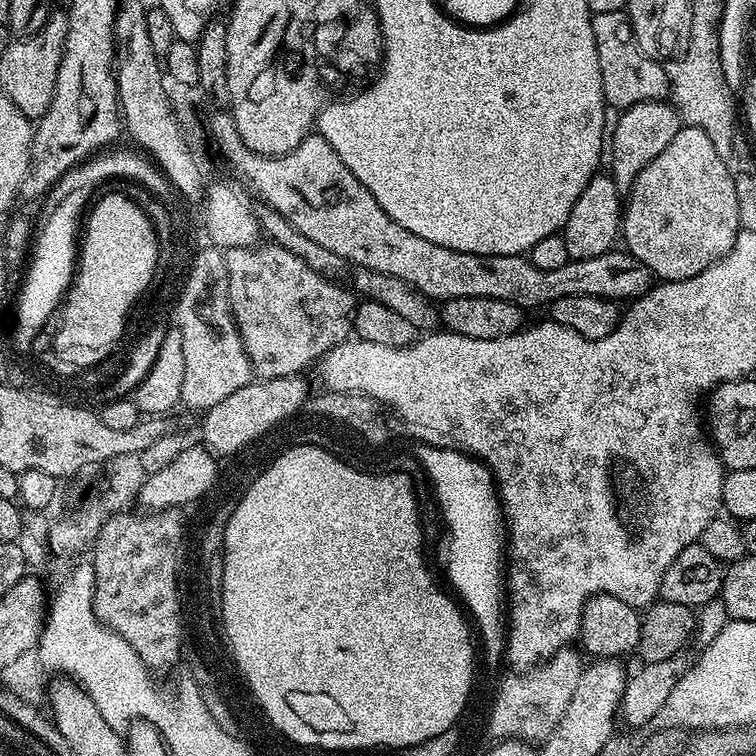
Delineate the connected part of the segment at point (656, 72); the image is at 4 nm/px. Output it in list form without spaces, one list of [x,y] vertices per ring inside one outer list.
[[[627,11],[595,13],[592,17],[592,29],[594,42],[598,46],[598,66],[602,70],[604,102],[609,109],[623,110],[638,102],[662,100],[669,95],[667,67],[640,49]]]

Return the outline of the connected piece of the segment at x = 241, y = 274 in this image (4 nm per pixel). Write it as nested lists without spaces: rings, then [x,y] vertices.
[[[264,242],[251,248],[227,249],[224,257],[232,317],[236,319],[244,349],[257,377],[303,373],[307,364],[315,365],[334,345],[343,344],[353,335],[357,297],[347,287],[339,288],[325,273],[312,268],[290,249],[275,242]]]

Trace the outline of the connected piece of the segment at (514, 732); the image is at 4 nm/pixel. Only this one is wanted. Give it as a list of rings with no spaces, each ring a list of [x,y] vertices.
[[[569,646],[558,650],[543,664],[527,669],[525,674],[512,674],[516,676],[508,676],[501,682],[489,718],[496,733],[504,733],[507,740],[525,742],[543,742],[551,736],[562,714],[566,714],[566,706],[570,706],[570,698],[574,698],[574,690],[578,687],[582,671],[581,653],[574,649]]]

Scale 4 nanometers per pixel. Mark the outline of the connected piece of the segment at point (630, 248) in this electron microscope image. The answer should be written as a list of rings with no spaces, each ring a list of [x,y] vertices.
[[[682,126],[674,139],[642,174],[632,183],[632,191],[627,193],[622,208],[623,247],[642,266],[648,268],[653,277],[665,280],[685,280],[702,274],[714,262],[718,262],[727,252],[731,252],[741,231],[738,218],[738,190],[727,170],[725,157],[714,150],[714,142],[697,128]]]

